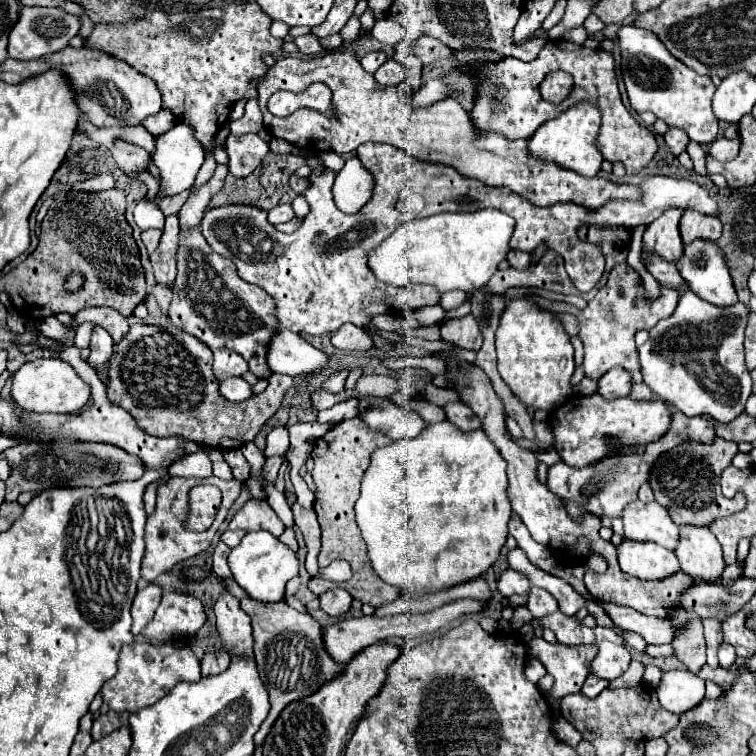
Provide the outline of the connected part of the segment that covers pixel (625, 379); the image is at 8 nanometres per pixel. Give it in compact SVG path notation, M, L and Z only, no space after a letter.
M611 368L605 376L599 378L597 394L601 394L605 400L623 398L629 394L631 388L631 376L623 368Z

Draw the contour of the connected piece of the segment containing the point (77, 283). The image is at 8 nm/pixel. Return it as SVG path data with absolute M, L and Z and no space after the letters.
M71 272L67 278L65 278L65 290L67 292L77 292L83 288L83 282L85 278L79 274L79 272Z

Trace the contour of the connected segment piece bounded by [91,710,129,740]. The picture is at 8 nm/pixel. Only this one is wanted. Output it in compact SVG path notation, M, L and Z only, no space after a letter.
M109 710L107 714L101 714L101 716L93 722L93 728L91 728L93 740L101 740L103 736L111 734L113 730L117 730L117 728L121 728L121 726L127 726L127 718L129 718L129 712L117 714L117 712Z

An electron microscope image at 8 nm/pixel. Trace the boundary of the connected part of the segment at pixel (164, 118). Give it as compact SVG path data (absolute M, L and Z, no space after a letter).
M159 110L153 118L145 118L141 126L145 126L149 130L149 134L159 136L159 134L165 134L173 124L175 124L173 114L169 110Z

